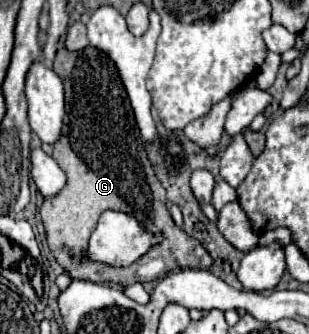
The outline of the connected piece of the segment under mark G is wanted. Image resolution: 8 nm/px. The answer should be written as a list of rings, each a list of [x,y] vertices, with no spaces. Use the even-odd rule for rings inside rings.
[[[60,47],[58,55],[54,59],[54,71],[64,83],[66,117],[64,117],[62,137],[54,143],[54,155],[52,157],[56,159],[60,169],[66,173],[68,181],[66,181],[66,187],[56,197],[44,199],[42,209],[40,209],[40,217],[42,217],[44,229],[46,229],[48,247],[50,247],[52,255],[56,257],[58,265],[72,279],[84,279],[84,281],[92,281],[92,283],[118,283],[118,285],[124,285],[124,287],[132,285],[132,283],[158,281],[158,279],[164,277],[164,273],[168,275],[174,269],[210,269],[214,261],[208,255],[208,251],[200,245],[200,241],[186,235],[172,221],[172,217],[168,213],[168,207],[166,207],[166,203],[168,203],[166,191],[162,191],[162,185],[160,183],[148,183],[146,147],[144,147],[142,139],[132,133],[132,123],[136,123],[134,111],[130,107],[130,101],[128,101],[124,85],[118,77],[118,71],[116,71],[114,63],[108,59],[108,55],[94,49],[94,47],[86,47],[84,51],[78,51],[78,53],[72,53],[66,47]],[[92,115],[112,115],[112,129],[110,129],[110,117],[92,117]],[[104,211],[122,211],[122,213],[134,215],[146,231],[160,233],[164,237],[162,243],[154,245],[148,253],[144,253],[130,267],[112,267],[112,265],[106,265],[106,263],[90,261],[86,257],[88,239],[90,239],[92,231],[96,229],[100,213],[104,213]]]

